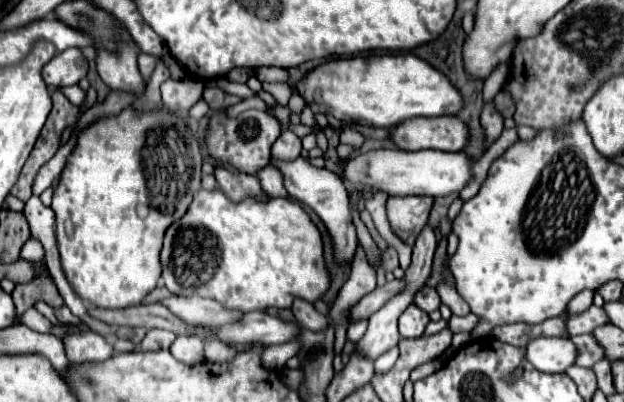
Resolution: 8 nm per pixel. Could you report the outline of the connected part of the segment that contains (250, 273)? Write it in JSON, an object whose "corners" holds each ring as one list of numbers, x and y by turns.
{"corners":[[220,187,214,191,196,191,186,215,166,229,160,263,162,283,170,293,182,297,210,297,244,313,266,307,286,309,296,297,314,303,318,297,322,297,330,283,322,257,320,231,296,201,288,197,270,197,266,201,246,197,240,203,234,203]]}

